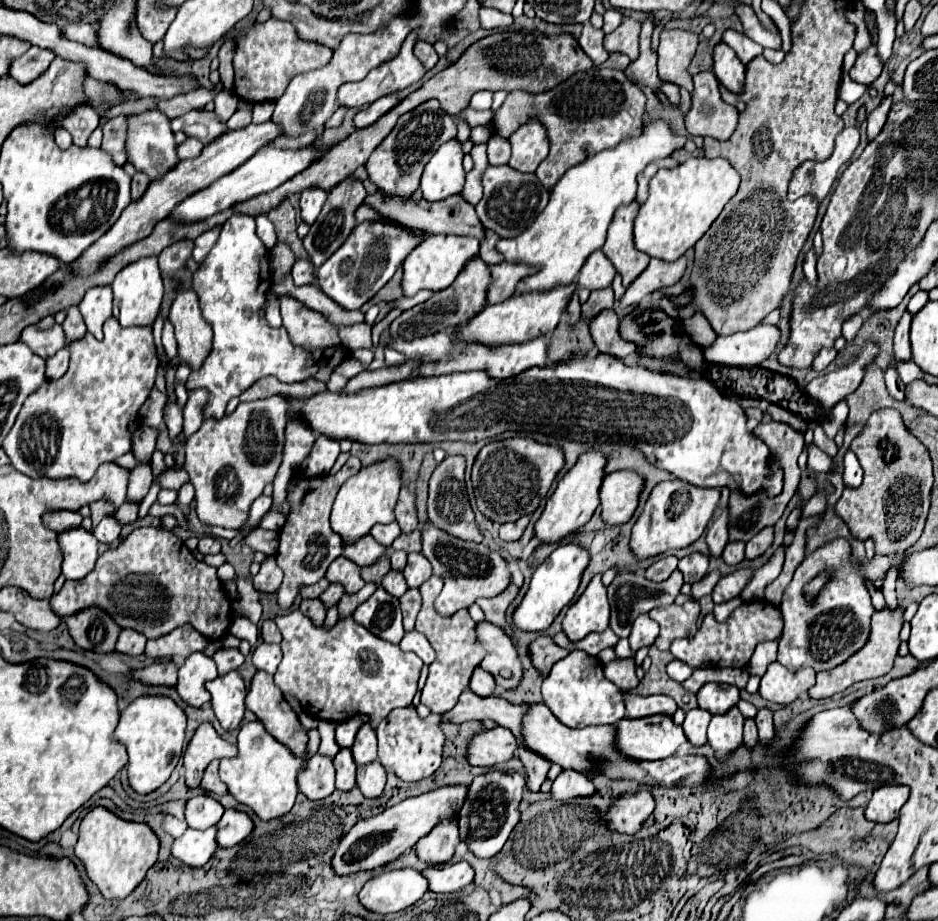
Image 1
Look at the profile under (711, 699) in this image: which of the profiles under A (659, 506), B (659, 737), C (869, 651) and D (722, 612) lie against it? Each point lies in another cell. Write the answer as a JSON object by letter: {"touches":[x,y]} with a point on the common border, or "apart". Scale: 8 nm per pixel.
{"A":"apart","B":"apart","C":"apart","D":"apart"}

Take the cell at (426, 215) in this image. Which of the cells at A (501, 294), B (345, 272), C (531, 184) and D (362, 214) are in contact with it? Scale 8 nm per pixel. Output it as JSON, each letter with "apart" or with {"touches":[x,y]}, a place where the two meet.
{"A":"apart","B":{"touches":[398,224]},"C":{"touches":[478,218]},"D":{"touches":[376,210]}}

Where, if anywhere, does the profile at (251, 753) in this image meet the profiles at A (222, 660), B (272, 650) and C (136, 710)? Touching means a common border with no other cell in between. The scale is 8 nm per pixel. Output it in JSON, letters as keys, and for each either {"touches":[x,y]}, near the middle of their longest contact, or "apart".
{"A":"apart","B":"apart","C":"apart"}

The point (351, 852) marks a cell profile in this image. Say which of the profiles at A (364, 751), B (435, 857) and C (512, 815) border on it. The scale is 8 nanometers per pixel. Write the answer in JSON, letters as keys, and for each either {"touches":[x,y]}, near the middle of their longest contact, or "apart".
{"A":"apart","B":{"touches":[431,829]},"C":{"touches":[463,802]}}

